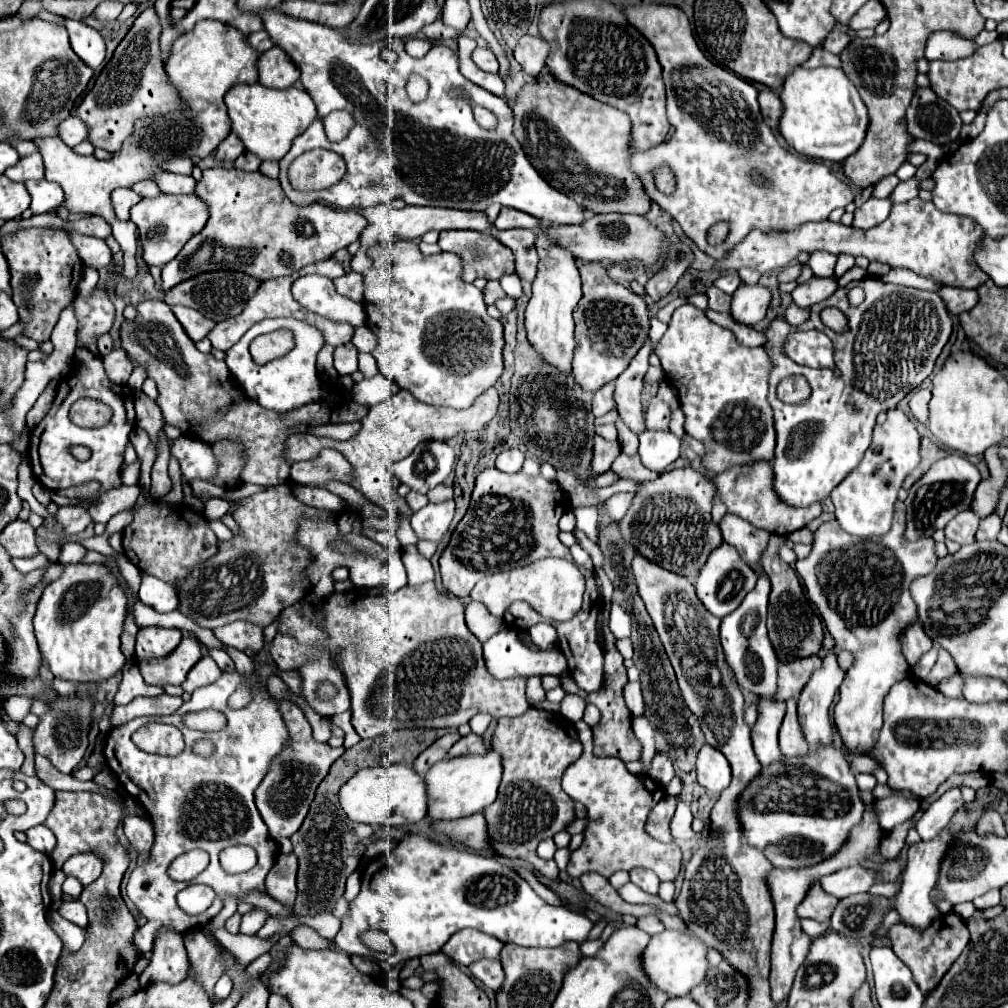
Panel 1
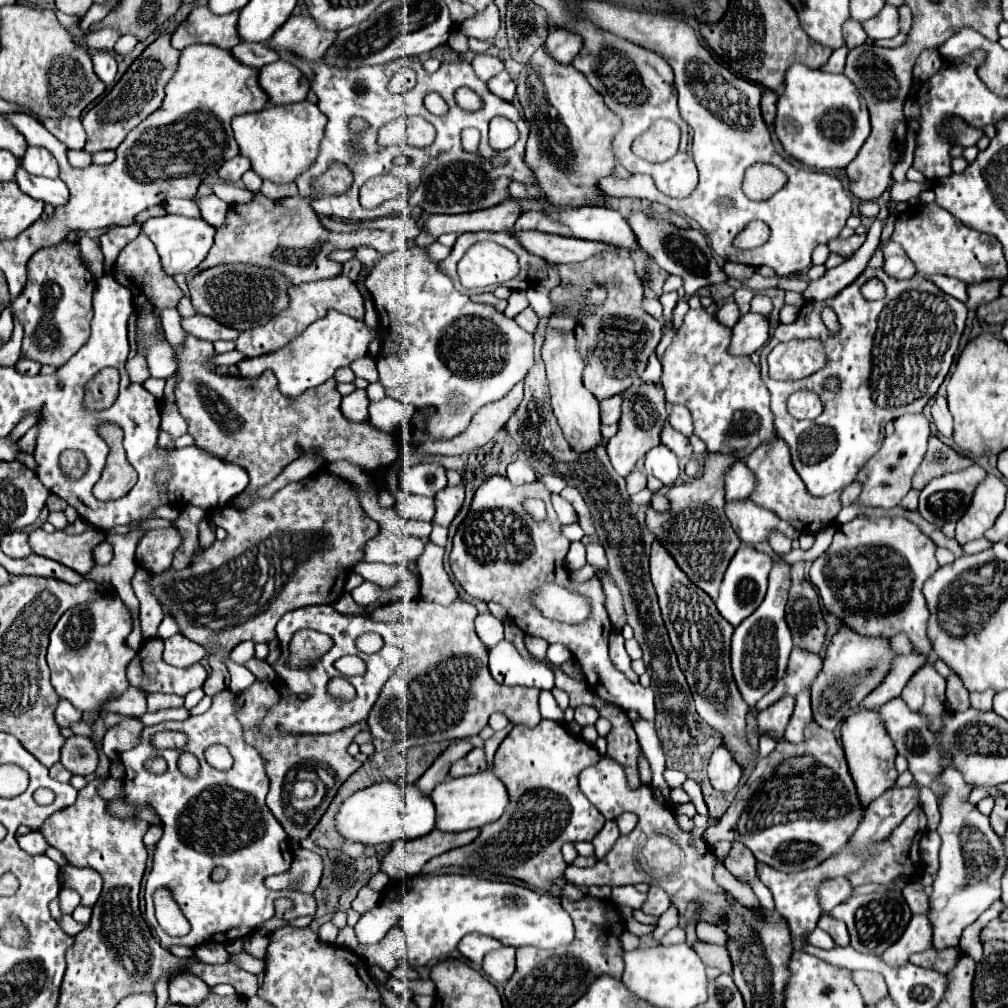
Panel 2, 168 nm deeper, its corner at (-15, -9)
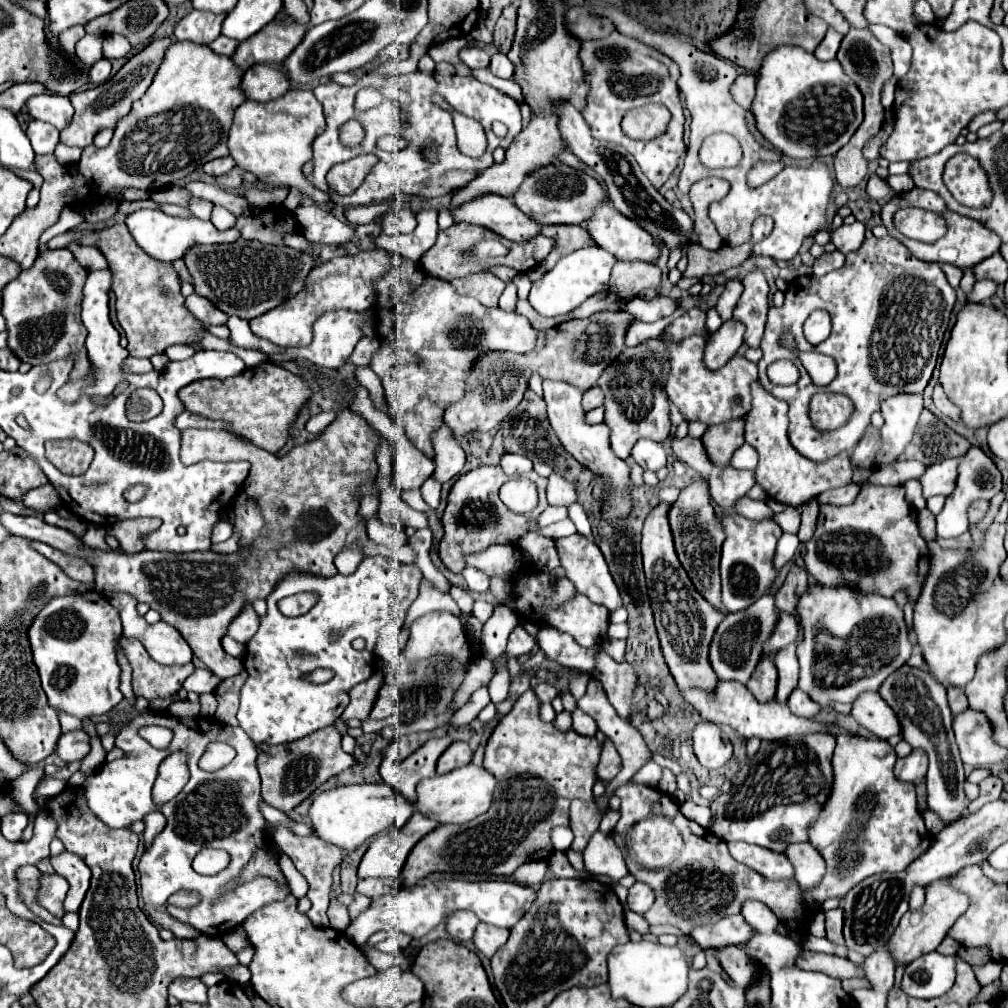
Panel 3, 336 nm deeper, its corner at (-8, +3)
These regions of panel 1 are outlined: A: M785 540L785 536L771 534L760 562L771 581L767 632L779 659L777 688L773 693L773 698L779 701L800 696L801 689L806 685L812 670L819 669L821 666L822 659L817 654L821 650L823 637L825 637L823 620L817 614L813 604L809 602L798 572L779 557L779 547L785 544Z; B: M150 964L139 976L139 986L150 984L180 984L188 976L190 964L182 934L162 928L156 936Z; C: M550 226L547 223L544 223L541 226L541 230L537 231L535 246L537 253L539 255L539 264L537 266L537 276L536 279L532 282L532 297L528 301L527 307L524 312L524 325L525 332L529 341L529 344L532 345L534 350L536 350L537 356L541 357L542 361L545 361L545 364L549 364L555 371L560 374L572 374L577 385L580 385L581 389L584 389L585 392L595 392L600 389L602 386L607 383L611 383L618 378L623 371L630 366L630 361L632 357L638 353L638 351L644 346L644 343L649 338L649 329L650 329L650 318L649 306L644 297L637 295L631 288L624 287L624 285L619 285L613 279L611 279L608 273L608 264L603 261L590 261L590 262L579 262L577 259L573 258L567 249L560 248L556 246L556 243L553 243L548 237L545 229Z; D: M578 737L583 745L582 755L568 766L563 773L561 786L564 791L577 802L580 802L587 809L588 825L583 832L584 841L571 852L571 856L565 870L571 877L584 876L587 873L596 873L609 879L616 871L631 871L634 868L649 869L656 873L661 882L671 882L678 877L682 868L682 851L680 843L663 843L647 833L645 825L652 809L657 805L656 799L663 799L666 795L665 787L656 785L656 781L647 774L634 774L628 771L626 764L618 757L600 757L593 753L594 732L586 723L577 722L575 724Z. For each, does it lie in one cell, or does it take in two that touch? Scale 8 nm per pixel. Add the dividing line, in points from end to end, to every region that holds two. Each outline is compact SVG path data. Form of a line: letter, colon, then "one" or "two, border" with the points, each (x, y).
A: two, border (816, 655), (794, 657), (790, 660), (779, 662)
B: one
C: two, border (578, 261), (576, 265), (582, 294), (572, 311), (575, 345), (570, 361), (571, 373)
D: one

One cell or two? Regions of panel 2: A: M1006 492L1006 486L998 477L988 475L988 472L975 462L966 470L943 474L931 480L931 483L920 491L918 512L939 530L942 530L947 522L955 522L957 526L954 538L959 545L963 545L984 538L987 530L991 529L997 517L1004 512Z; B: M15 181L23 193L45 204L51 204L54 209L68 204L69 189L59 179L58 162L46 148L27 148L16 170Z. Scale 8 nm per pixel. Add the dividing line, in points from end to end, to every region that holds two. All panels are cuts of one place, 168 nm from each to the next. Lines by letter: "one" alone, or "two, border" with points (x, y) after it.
A: two, border (988, 475), (975, 487), (970, 504), (956, 523)
B: two, border (20, 165), (33, 175), (58, 178)

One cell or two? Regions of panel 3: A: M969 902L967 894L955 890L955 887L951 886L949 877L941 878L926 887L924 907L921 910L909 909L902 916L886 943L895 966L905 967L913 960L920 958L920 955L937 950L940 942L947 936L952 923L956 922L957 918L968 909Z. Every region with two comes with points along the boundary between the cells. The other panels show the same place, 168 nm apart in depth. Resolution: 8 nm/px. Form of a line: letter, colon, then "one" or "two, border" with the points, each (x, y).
A: one

